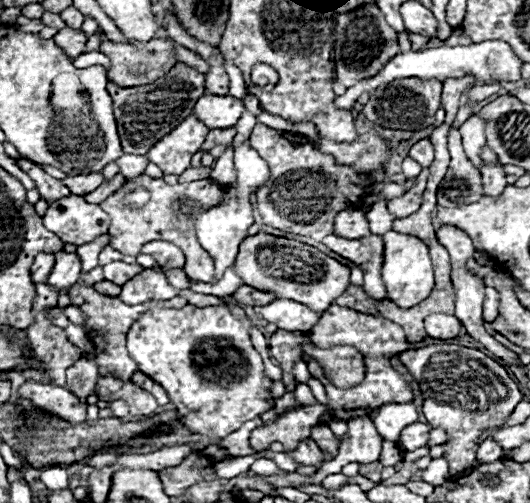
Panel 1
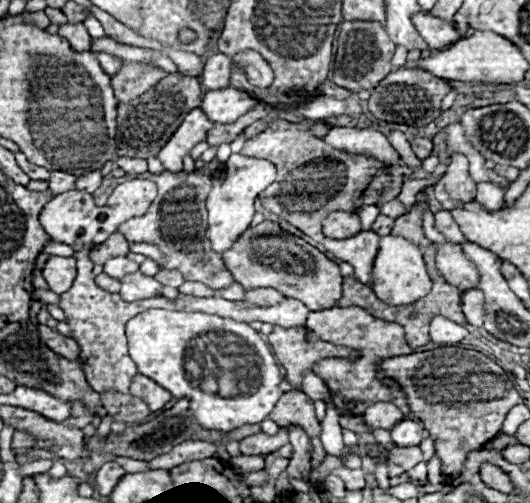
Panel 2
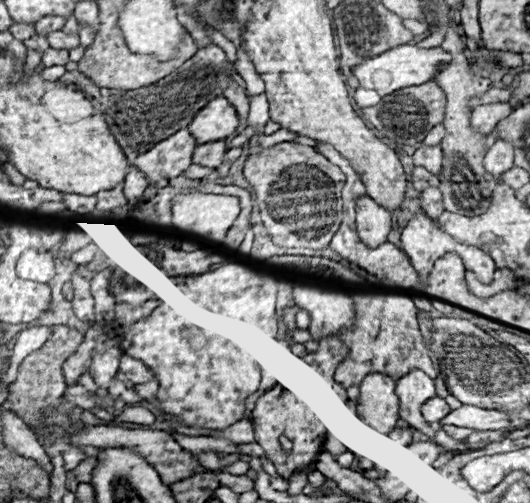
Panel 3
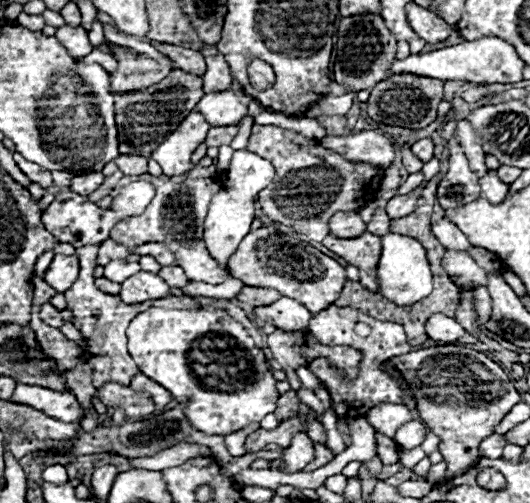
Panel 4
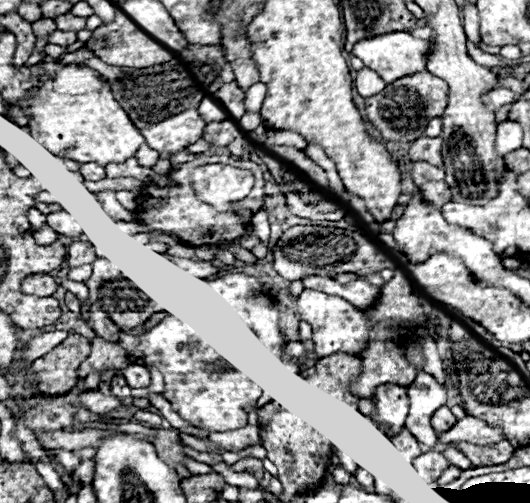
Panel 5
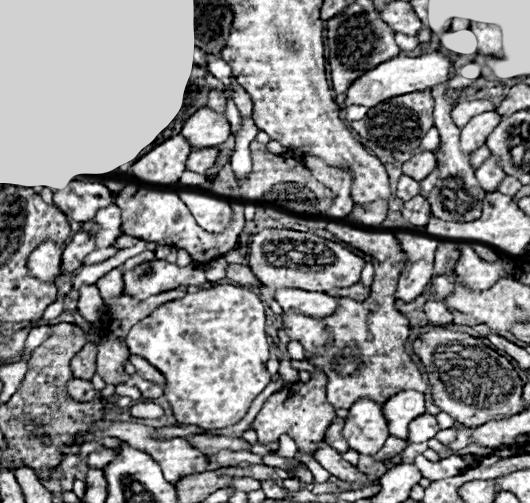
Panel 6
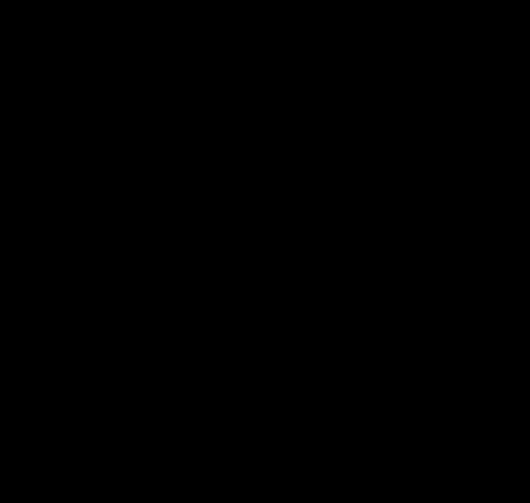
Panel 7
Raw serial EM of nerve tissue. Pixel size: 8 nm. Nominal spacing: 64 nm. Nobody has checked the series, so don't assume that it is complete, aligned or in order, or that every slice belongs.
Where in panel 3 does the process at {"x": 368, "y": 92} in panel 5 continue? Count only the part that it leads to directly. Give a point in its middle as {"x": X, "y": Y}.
{"x": 365, "y": 98}

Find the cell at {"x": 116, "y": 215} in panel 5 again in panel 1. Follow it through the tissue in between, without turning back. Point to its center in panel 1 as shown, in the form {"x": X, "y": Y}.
{"x": 88, "y": 254}

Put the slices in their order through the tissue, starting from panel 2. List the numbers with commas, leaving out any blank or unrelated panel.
2, 4, 1, 6, 3, 5

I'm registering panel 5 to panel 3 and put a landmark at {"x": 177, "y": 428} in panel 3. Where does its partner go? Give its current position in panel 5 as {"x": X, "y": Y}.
{"x": 184, "y": 430}

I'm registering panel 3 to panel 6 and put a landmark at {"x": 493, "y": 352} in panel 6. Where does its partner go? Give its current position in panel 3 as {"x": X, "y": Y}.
{"x": 497, "y": 345}

